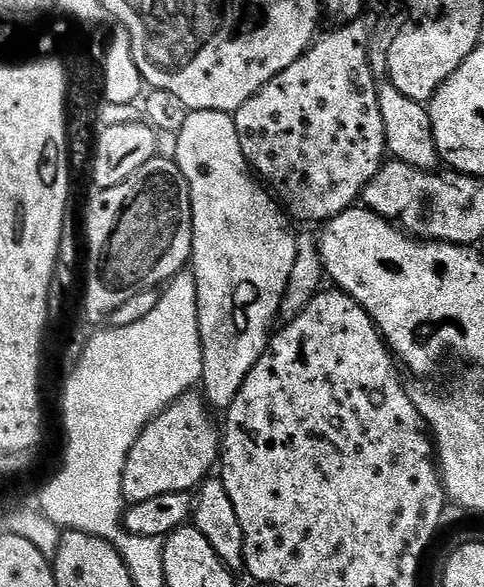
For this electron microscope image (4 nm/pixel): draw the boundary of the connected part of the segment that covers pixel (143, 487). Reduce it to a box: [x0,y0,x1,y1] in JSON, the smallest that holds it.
[121,391,221,505]

